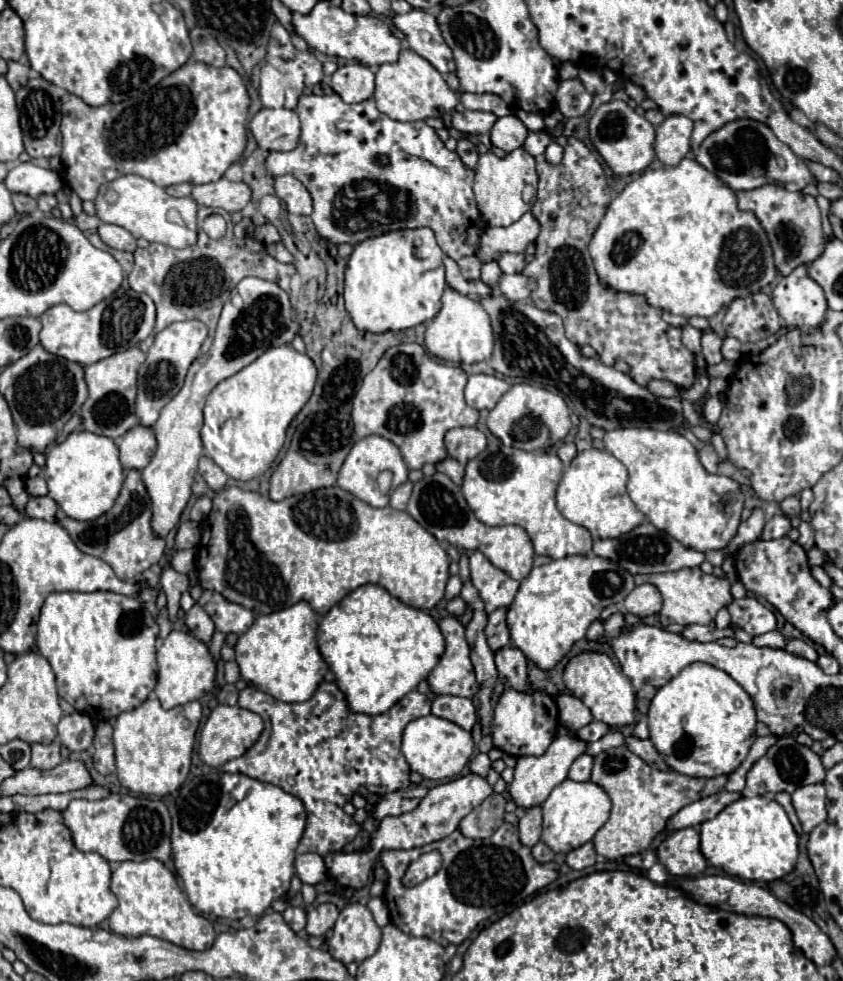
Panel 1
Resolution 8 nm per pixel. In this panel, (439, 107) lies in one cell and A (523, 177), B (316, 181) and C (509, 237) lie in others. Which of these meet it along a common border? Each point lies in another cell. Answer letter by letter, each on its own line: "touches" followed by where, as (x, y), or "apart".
A: apart
B: touches (390, 116)
C: apart

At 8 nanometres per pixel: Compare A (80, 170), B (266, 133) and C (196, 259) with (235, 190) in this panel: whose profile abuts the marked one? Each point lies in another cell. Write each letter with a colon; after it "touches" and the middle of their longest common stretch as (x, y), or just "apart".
A: touches (208, 182)
B: apart
C: touches (223, 209)

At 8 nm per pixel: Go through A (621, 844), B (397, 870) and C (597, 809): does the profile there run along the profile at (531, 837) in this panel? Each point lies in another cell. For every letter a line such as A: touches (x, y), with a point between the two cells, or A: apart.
A: apart
B: touches (520, 840)
C: touches (542, 822)

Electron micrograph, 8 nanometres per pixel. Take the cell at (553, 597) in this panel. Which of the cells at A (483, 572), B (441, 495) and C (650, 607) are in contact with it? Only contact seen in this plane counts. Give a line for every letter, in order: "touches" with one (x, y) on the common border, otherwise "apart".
A: touches (515, 595)
B: touches (529, 573)
C: touches (628, 594)

